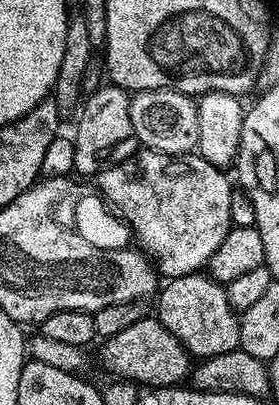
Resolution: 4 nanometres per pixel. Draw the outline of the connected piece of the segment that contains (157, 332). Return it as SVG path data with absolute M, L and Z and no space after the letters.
M144 316L129 328L117 332L117 336L106 339L102 343L103 360L120 379L128 383L138 384L143 388L175 388L188 381L193 369L192 355L186 348L159 322L158 317Z

